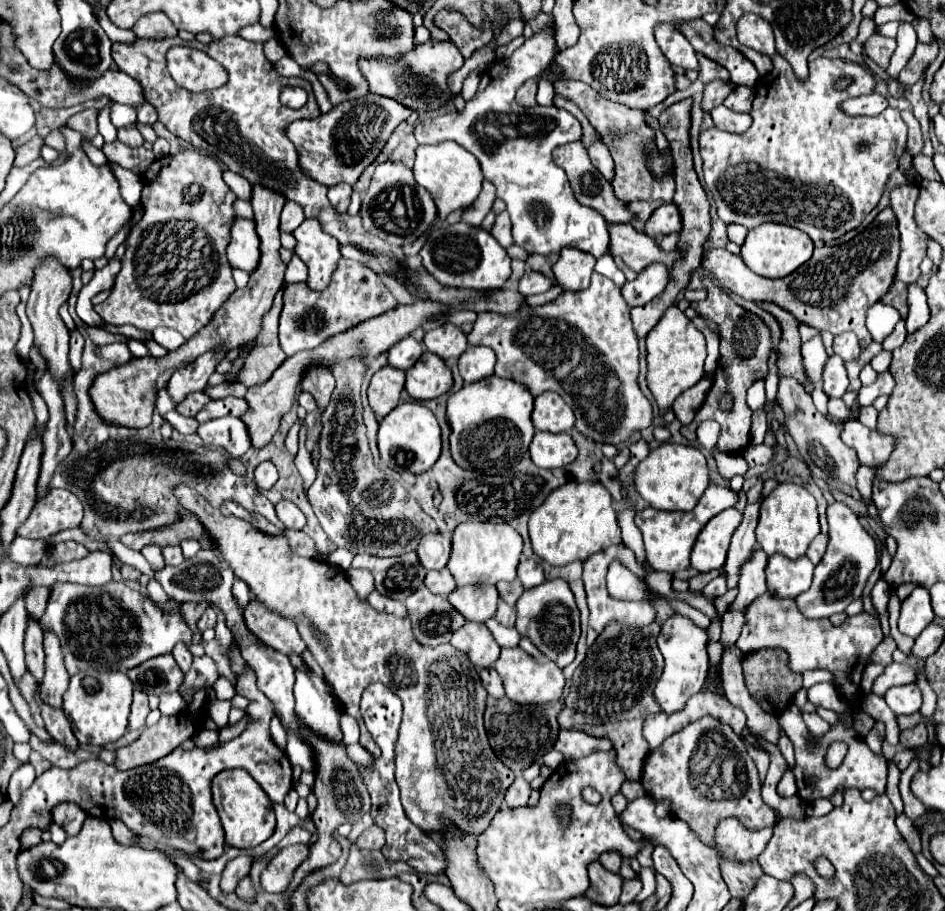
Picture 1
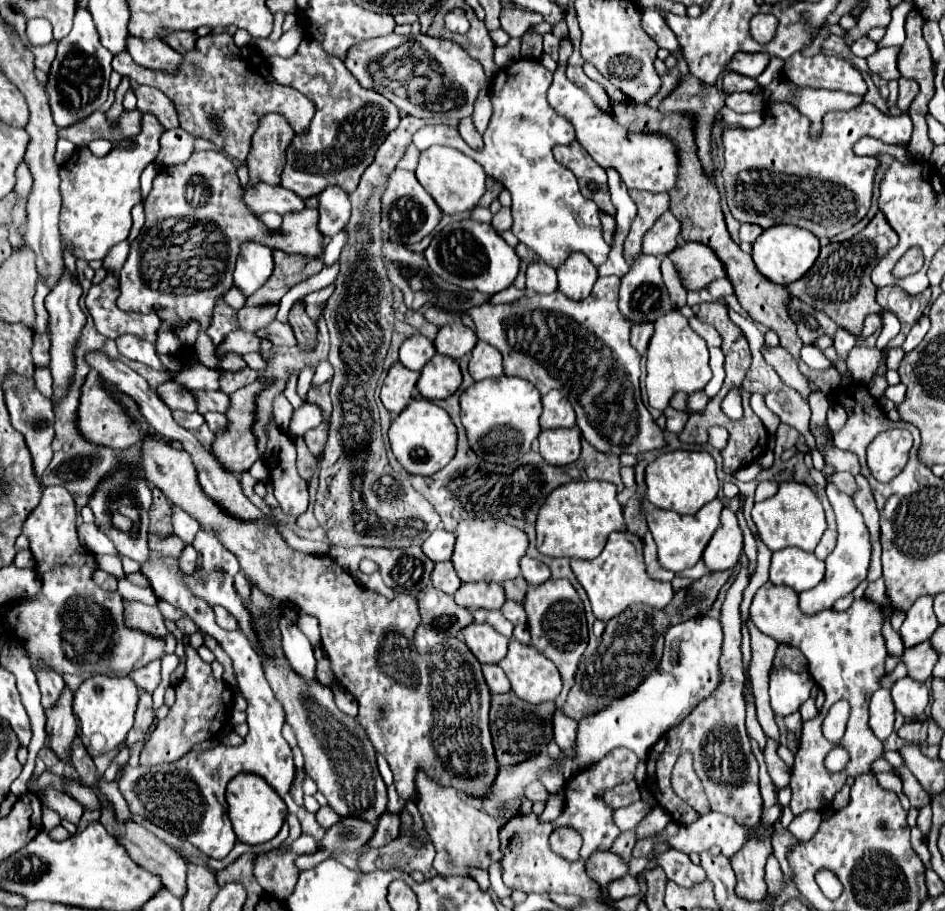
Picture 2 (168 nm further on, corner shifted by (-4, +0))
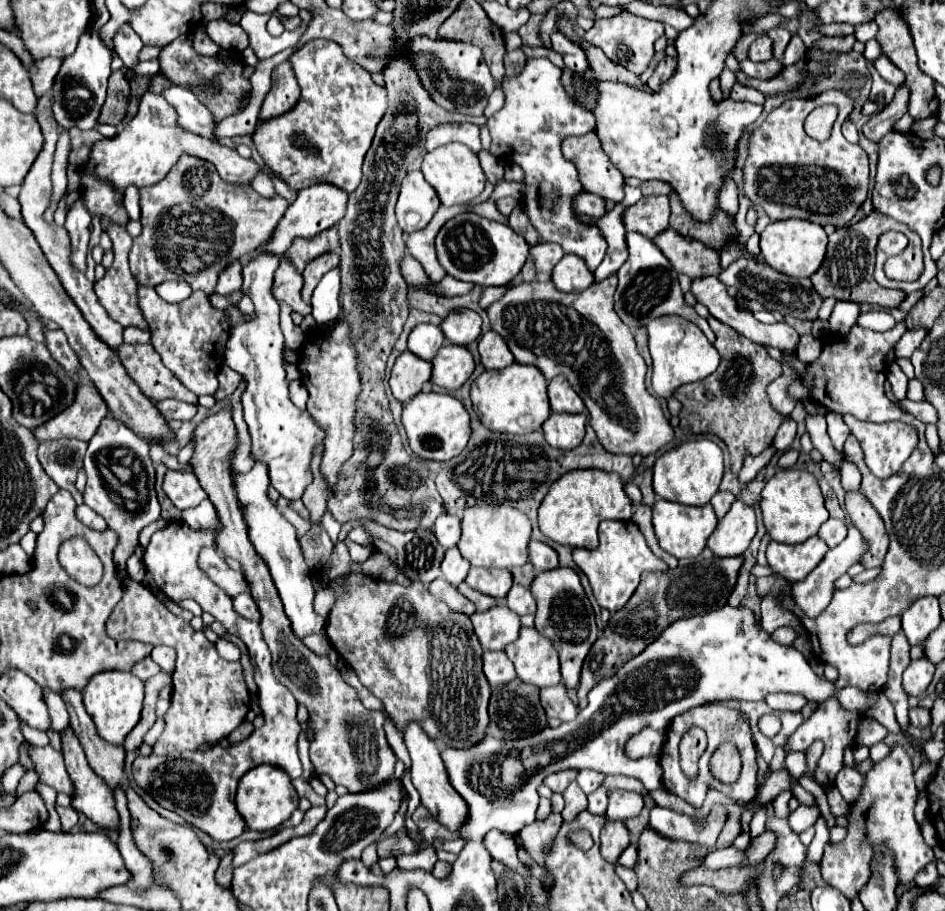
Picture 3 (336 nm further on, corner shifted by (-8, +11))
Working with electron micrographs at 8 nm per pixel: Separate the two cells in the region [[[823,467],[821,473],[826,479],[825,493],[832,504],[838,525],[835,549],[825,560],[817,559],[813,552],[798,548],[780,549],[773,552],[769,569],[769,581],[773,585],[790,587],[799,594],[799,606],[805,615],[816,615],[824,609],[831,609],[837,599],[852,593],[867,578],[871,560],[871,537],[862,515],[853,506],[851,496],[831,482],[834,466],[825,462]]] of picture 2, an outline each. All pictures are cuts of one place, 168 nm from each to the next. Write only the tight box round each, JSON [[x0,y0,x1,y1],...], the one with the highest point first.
[[799,462,871,615],[769,547,825,594]]

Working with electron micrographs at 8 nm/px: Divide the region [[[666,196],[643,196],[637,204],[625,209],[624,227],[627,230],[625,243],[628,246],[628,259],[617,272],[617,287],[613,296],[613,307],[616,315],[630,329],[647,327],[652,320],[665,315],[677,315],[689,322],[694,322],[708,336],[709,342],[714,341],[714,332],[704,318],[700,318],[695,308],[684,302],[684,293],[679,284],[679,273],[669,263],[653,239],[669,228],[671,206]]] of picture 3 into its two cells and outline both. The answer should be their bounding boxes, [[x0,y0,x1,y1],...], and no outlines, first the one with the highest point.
[[624,196,671,240],[613,232,714,342]]

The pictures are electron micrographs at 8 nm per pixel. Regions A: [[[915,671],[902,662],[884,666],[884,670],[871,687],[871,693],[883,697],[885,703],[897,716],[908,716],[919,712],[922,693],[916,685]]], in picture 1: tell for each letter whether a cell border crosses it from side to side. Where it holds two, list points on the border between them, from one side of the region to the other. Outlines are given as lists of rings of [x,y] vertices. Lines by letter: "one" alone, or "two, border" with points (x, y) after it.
A: two, border (913, 683), (909, 682), (892, 686), (883, 695), (883, 698)

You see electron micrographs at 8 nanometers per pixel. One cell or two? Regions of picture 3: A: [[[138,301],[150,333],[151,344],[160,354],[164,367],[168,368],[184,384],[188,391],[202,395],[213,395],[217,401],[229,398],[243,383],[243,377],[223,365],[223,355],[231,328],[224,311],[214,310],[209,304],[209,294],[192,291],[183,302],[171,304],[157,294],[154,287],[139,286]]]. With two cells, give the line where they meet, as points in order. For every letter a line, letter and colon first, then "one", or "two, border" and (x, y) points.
A: two, border (222, 365), (217, 368), (216, 378), (218, 386), (213, 395)

